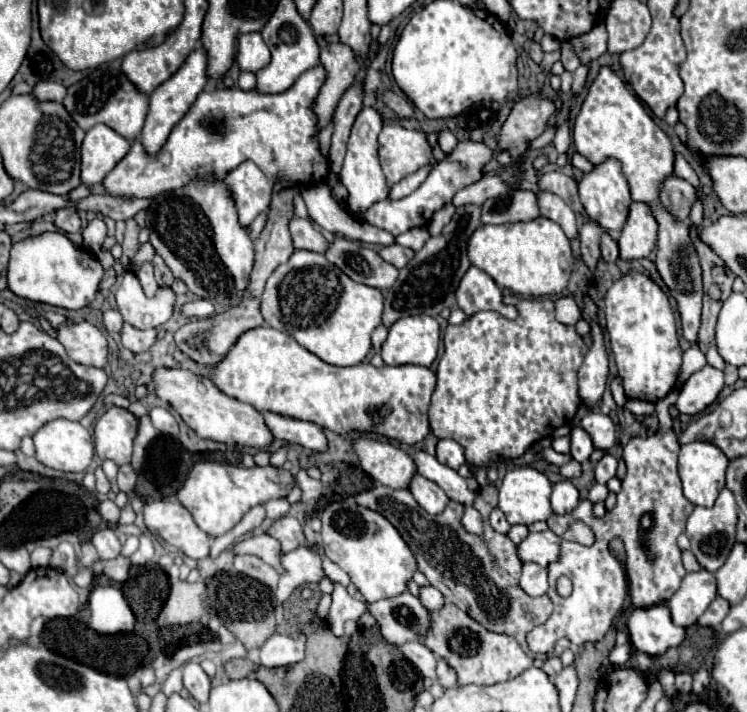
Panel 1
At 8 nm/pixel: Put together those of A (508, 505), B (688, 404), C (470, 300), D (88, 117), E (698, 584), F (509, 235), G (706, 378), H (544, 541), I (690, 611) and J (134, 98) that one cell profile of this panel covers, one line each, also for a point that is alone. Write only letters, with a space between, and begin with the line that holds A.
A
B G
C
D J
E I
F
H

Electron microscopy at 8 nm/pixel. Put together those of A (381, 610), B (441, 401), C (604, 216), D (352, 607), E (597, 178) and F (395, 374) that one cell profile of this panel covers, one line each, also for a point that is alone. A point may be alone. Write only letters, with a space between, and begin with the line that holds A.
A
B
C E
D
F

